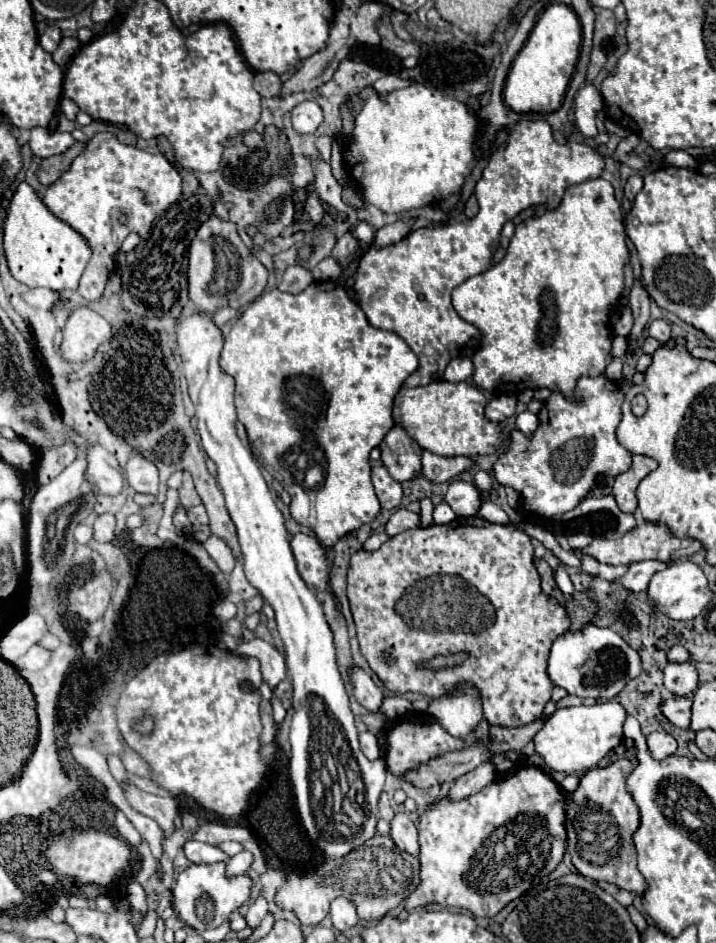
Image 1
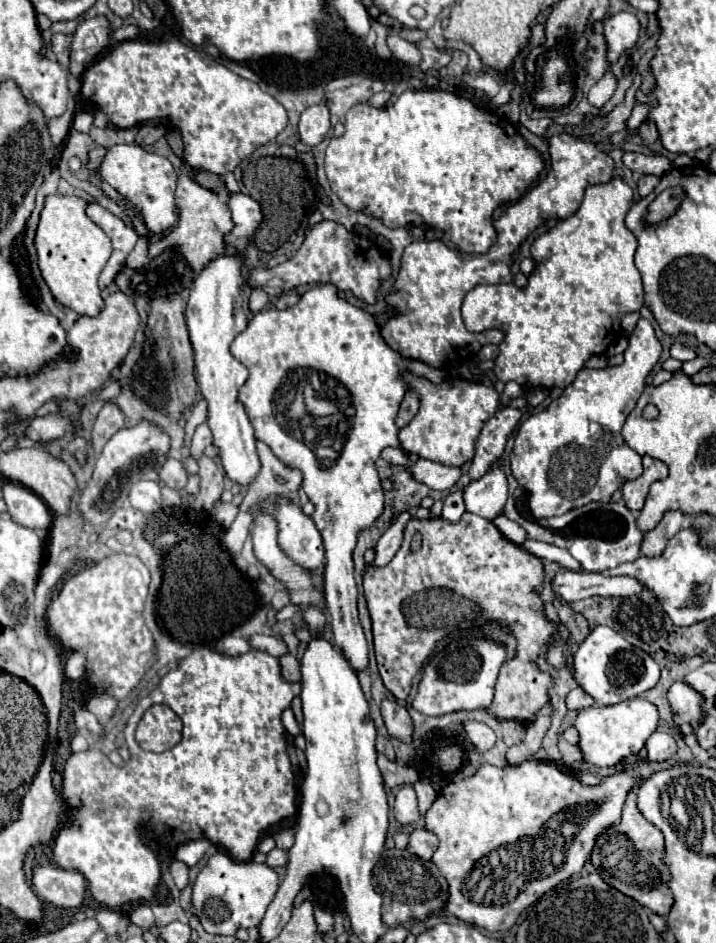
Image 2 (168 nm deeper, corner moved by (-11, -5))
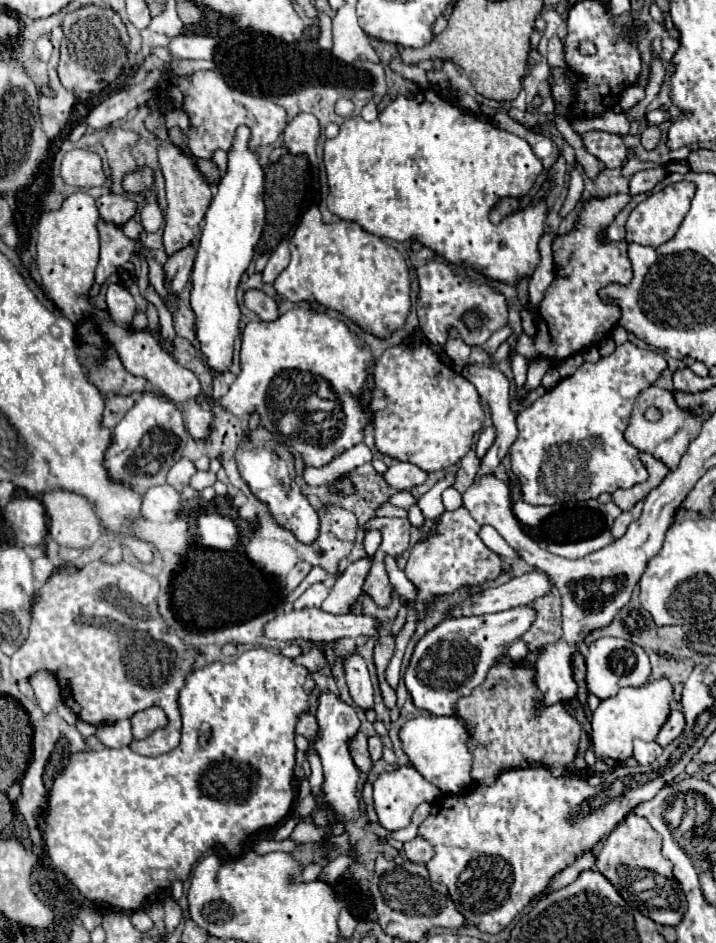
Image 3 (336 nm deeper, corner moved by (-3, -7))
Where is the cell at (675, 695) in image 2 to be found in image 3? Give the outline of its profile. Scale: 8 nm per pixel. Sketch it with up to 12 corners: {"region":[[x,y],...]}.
{"region":[[672,710],[656,742],[664,748],[684,730],[684,714]]}

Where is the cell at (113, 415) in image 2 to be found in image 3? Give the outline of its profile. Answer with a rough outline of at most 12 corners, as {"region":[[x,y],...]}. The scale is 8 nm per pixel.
{"region":[[110,396],[104,426],[114,428],[132,406],[132,396]]}

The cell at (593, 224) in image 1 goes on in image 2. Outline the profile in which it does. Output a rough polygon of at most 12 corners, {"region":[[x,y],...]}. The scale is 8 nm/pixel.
{"region":[[620,178],[532,242],[524,288],[480,284],[498,380],[566,388],[640,310]]}

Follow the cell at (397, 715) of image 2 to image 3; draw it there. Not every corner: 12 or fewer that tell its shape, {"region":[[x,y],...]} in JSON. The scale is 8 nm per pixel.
{"region":[[454,716],[402,726],[410,764],[440,792],[474,788],[468,730]]}

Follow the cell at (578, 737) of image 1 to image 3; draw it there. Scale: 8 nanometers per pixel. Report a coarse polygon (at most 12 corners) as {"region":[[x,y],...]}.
{"region":[[666,676],[596,708],[590,748],[624,762],[672,710]]}

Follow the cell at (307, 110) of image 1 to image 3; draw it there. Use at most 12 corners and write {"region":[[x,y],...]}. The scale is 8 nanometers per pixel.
{"region":[[298,114],[284,130],[290,154],[308,154],[319,165],[316,140],[320,126],[314,114]]}

